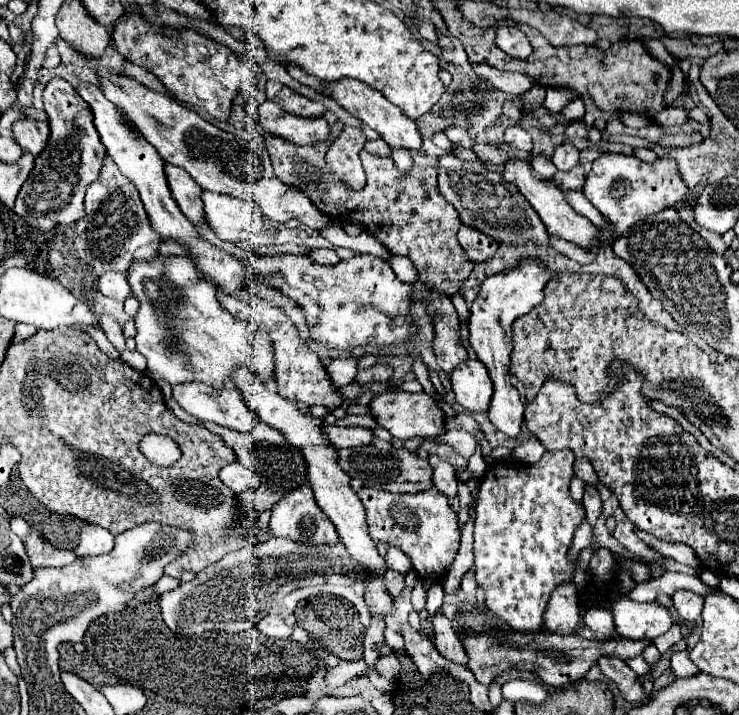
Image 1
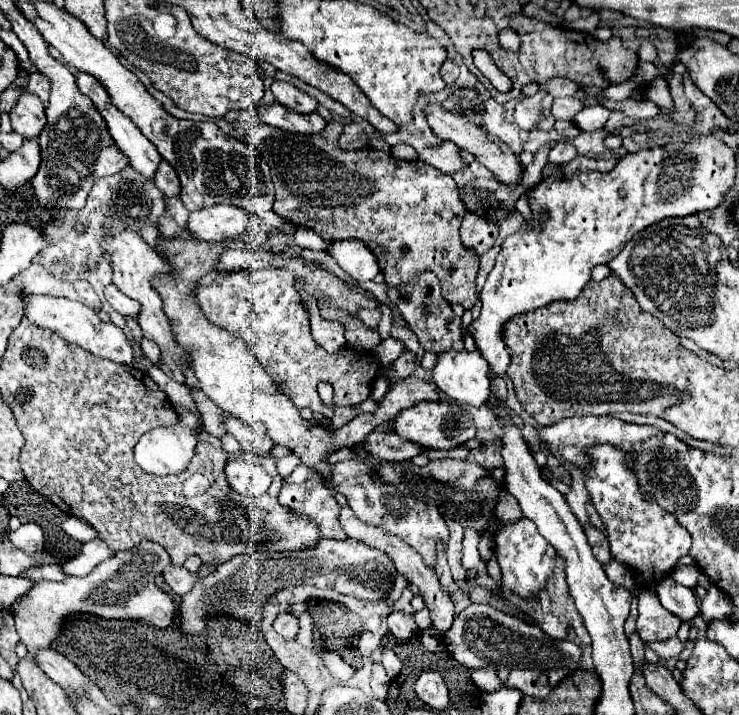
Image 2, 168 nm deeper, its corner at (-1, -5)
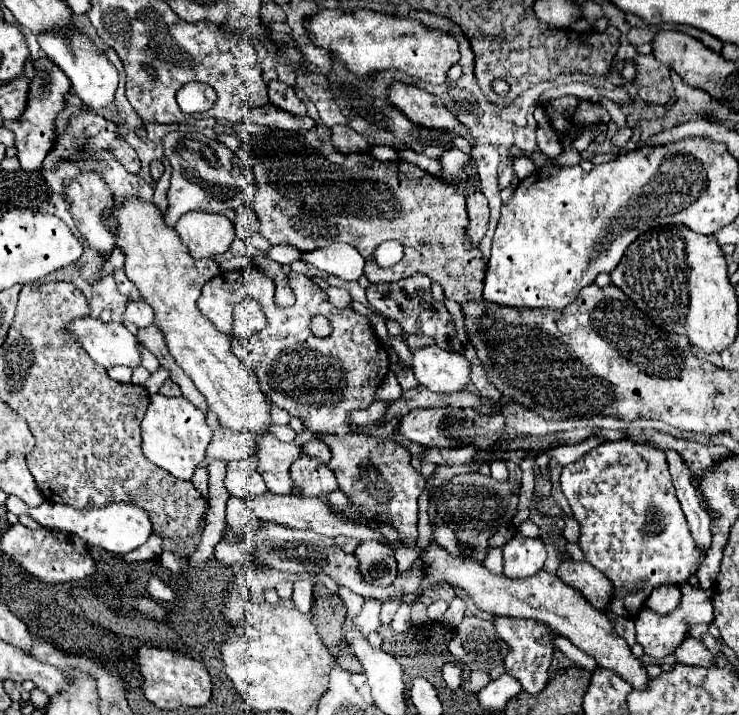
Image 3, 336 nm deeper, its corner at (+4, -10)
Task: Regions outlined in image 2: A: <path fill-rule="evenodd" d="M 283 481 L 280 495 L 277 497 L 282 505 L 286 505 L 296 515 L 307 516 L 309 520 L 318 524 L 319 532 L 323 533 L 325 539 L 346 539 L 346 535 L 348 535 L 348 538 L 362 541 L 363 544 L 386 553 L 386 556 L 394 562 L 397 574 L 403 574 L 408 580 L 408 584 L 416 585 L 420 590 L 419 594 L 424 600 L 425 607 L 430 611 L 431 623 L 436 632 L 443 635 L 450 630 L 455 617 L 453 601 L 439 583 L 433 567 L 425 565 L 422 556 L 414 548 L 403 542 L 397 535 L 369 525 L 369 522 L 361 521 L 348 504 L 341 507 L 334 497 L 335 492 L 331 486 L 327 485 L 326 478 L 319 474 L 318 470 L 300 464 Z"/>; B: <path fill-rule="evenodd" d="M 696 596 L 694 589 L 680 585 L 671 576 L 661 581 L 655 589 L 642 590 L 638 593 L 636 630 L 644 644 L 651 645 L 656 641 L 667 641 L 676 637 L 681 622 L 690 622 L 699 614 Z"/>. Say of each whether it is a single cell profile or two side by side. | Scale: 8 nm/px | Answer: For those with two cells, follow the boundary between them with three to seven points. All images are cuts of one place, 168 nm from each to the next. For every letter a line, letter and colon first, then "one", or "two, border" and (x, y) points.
A: two, border (341, 507), (337, 520), (346, 534)
B: two, border (654, 589), (659, 602), (681, 621)

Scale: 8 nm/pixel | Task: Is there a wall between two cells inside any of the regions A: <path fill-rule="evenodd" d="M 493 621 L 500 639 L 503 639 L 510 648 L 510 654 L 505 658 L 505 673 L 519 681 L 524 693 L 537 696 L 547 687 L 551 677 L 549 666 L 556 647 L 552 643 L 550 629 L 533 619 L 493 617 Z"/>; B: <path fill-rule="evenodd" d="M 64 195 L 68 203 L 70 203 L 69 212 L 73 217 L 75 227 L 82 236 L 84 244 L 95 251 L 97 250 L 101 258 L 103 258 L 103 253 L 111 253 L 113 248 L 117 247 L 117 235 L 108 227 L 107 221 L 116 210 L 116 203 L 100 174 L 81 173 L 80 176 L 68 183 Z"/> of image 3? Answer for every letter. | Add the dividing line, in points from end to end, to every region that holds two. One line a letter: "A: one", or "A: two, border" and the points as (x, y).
A: one
B: one

